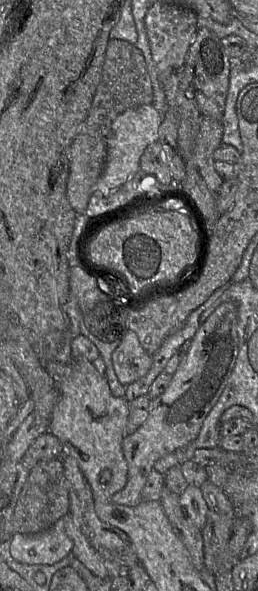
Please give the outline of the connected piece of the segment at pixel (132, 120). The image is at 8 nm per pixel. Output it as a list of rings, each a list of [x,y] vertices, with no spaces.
[[[151,105],[127,109],[115,118],[107,139],[105,165],[92,195],[109,196],[140,170],[140,158],[150,144],[158,141],[159,127],[162,122],[159,112]]]

